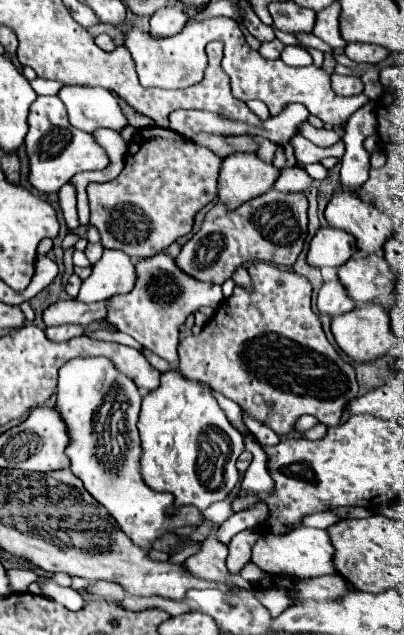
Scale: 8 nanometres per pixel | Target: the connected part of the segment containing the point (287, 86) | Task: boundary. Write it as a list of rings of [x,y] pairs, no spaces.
[[[225,16],[207,18],[203,22],[189,22],[177,36],[171,36],[171,38],[157,38],[137,28],[129,28],[123,34],[123,46],[133,56],[141,86],[145,88],[151,88],[151,86],[189,88],[193,84],[199,84],[207,68],[205,46],[211,40],[221,40],[225,44],[223,70],[231,78],[233,96],[243,102],[249,102],[249,100],[265,102],[271,116],[277,116],[277,112],[281,112],[281,108],[285,108],[287,104],[297,102],[297,104],[303,104],[311,116],[317,116],[325,124],[337,128],[345,124],[353,112],[357,112],[361,106],[369,102],[365,94],[357,94],[349,98],[337,96],[331,90],[329,74],[313,64],[305,68],[295,68],[295,66],[287,66],[283,60],[265,60],[257,50],[249,48],[239,24]]]

